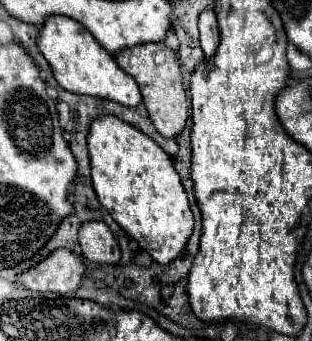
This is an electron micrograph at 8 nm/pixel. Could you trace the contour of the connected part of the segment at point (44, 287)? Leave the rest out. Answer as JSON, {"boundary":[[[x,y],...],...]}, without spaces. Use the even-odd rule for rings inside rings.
{"boundary":[[[56,249],[40,263],[18,275],[18,283],[30,291],[52,291],[72,295],[86,273],[84,263],[70,249]]]}

